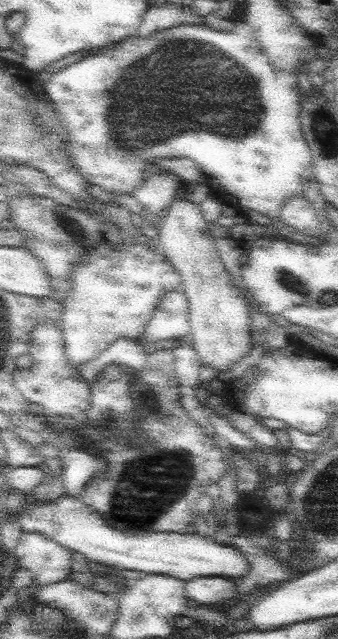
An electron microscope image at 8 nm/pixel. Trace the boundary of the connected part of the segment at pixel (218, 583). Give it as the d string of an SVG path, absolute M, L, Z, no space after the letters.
M204 576L186 584L186 598L201 604L221 603L237 597L237 582L219 576Z

